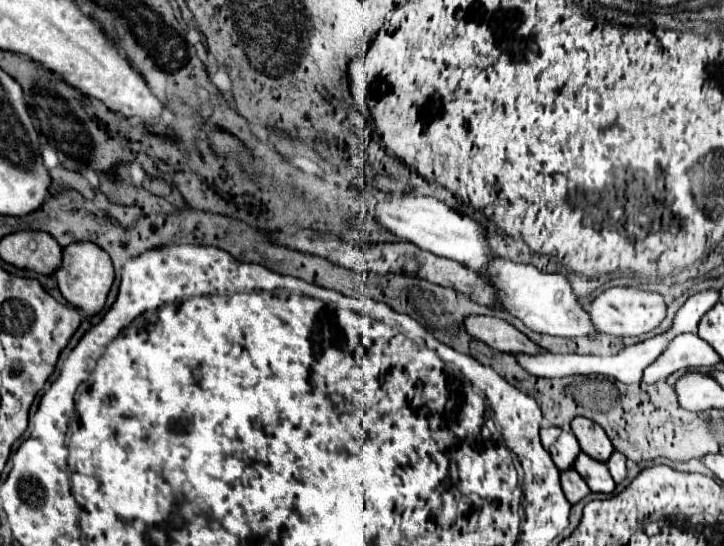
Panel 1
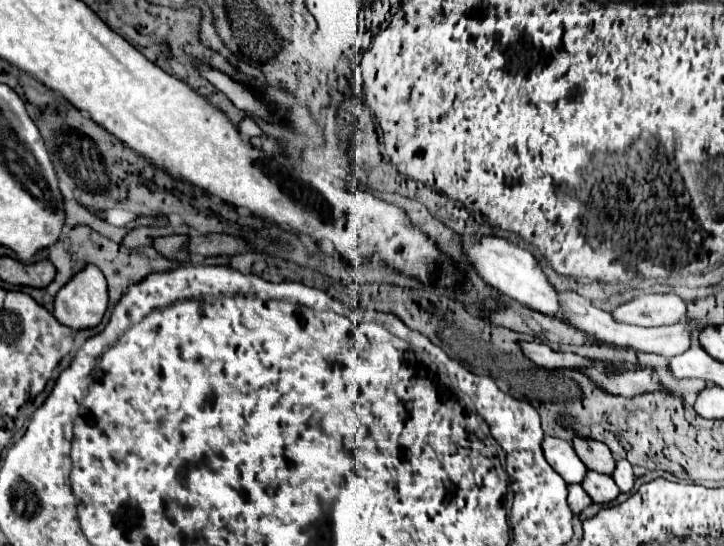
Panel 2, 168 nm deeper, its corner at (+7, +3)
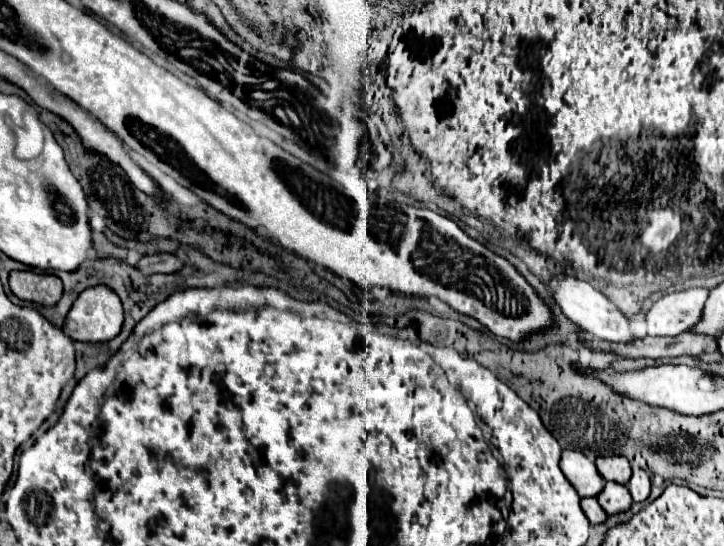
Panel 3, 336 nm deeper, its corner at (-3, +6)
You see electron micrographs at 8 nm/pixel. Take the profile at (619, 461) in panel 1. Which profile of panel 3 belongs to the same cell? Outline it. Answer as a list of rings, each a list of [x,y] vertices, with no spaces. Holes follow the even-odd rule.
[[[634,468],[632,470],[632,478],[628,482],[628,490],[630,490],[630,494],[632,494],[632,498],[636,502],[648,498],[648,494],[650,494],[650,478],[642,468]]]

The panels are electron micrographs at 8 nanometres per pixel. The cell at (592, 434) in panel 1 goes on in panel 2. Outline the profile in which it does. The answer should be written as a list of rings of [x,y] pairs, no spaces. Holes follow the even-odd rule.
[[[574,439],[574,449],[576,449],[580,461],[590,471],[604,473],[604,475],[614,473],[616,461],[604,443],[596,443],[594,439]]]

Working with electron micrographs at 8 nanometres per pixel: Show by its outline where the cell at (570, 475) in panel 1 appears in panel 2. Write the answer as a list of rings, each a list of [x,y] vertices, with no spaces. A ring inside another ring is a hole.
[[[572,485],[568,487],[568,505],[574,513],[580,513],[582,509],[586,509],[592,501],[588,499],[586,491],[580,487],[580,485]]]

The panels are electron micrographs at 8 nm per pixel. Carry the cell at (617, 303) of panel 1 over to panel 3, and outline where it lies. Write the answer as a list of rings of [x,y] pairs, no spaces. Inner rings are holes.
[[[690,288],[682,292],[670,292],[662,296],[646,314],[650,336],[676,336],[686,332],[700,320],[704,302],[708,298],[706,288]]]

